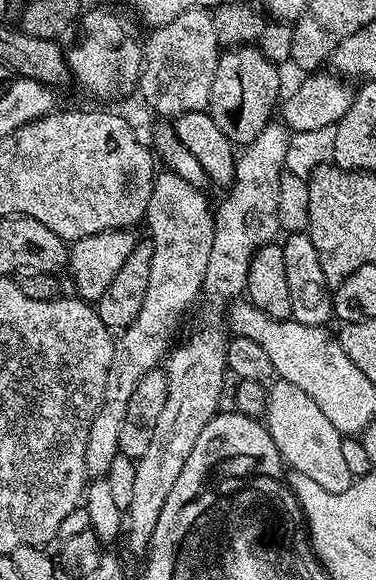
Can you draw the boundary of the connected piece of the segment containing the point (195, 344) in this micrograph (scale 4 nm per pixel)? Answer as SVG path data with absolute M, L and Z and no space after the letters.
M203 324L191 337L187 344L172 351L165 360L165 371L169 382L169 398L165 398L165 410L161 410L161 418L157 422L153 433L153 439L149 441L149 447L145 454L136 463L137 478L133 485L133 502L125 509L125 540L127 536L127 548L133 555L139 558L146 557L147 549L153 538L153 530L157 530L157 518L161 518L161 506L165 506L165 498L169 498L169 490L177 477L181 475L185 461L188 460L193 446L197 443L197 437L201 430L205 430L207 423L220 411L219 399L223 396L223 375L228 375L227 366L227 342L228 333L224 325Z

